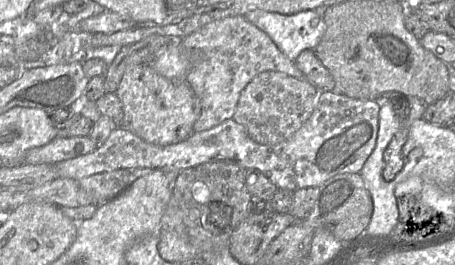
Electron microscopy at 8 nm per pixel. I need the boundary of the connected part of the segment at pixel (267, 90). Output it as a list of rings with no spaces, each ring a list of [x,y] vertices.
[[[265,71],[256,75],[240,94],[233,120],[242,125],[251,139],[263,145],[290,138],[312,115],[319,90],[304,79],[285,73]]]

